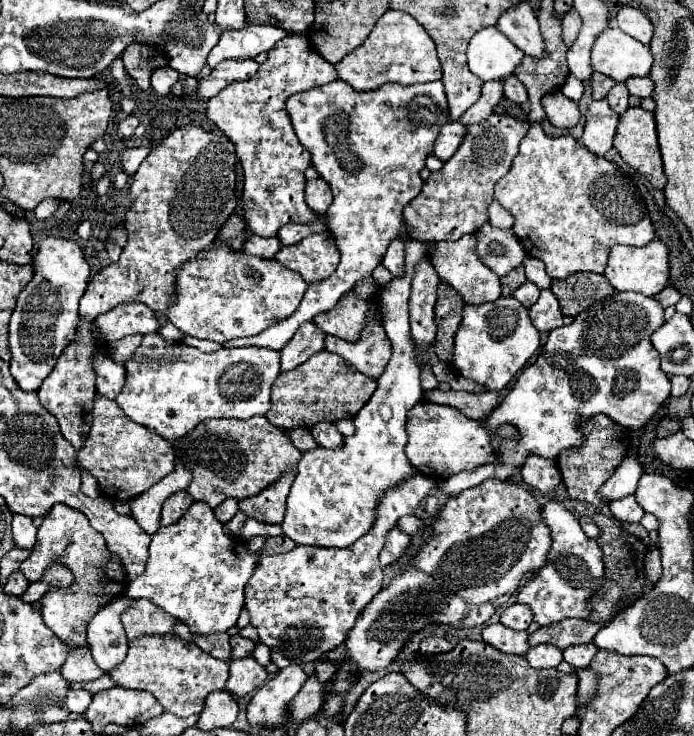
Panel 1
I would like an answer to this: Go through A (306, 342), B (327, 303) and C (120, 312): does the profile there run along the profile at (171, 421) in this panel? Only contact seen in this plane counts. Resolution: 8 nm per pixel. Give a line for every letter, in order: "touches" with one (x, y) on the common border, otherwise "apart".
A: touches (279, 361)
B: touches (253, 345)
C: touches (150, 332)

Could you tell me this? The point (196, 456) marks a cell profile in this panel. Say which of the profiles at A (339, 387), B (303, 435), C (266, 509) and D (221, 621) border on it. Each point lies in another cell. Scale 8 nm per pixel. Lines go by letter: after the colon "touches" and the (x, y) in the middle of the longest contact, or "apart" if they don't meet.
A: touches (274, 425)
B: touches (292, 442)
C: touches (267, 485)
D: touches (204, 503)

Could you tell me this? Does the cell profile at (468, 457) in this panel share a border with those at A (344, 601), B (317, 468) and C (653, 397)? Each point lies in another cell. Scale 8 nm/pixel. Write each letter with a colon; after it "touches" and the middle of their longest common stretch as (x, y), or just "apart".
A: touches (427, 475)
B: touches (407, 436)
C: touches (471, 470)

